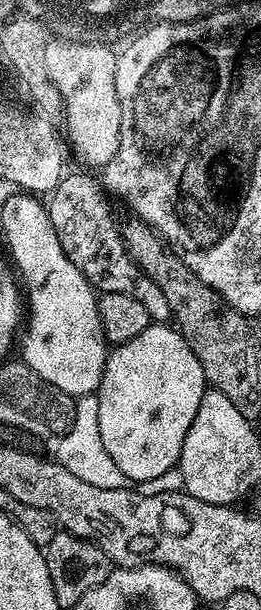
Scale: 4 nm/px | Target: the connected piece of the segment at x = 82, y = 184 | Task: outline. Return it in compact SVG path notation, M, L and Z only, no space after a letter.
M64 176L50 194L46 207L63 253L100 294L134 293L136 299L145 306L145 311L149 311L152 322L163 323L171 317L171 308L163 293L139 290L141 273L129 260L122 236L116 230L114 233L111 229L103 229L103 197L89 178Z

